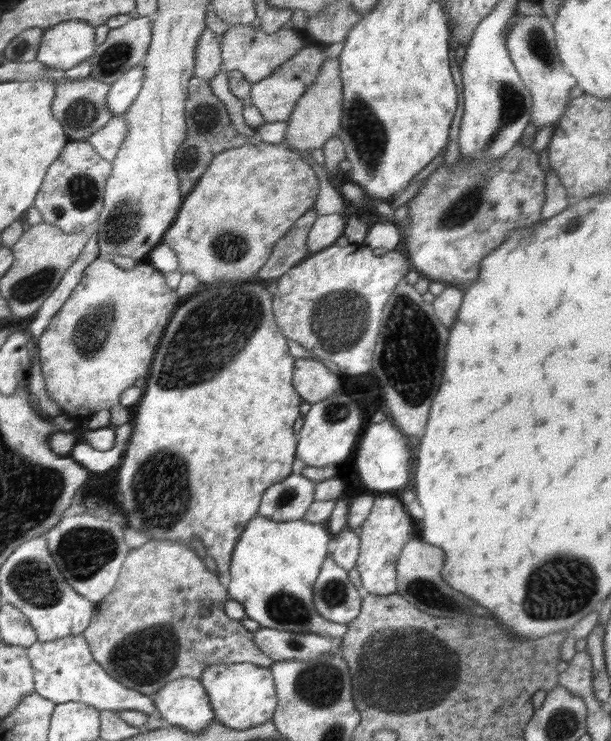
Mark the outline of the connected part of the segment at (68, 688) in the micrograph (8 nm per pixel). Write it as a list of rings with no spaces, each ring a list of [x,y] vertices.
[[[82,633],[54,639],[27,647],[29,660],[33,664],[34,689],[38,694],[52,699],[57,704],[64,702],[81,702],[101,710],[140,710],[144,714],[154,714],[156,705],[151,697],[140,694],[122,686],[120,682],[109,678],[109,675],[93,659],[86,638]]]

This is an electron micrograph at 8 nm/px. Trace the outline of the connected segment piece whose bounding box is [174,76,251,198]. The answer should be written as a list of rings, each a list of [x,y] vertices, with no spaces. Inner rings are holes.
[[[194,76],[189,80],[185,104],[185,122],[187,124],[187,137],[174,157],[174,168],[176,168],[176,174],[180,178],[179,194],[183,198],[193,190],[198,179],[204,174],[217,154],[251,142],[250,138],[240,134],[234,128],[224,103],[212,93],[209,81],[204,77]]]

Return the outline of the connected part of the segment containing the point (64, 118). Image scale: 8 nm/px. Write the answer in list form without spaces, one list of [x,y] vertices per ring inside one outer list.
[[[88,76],[75,81],[64,80],[58,85],[57,96],[54,97],[53,115],[62,124],[70,140],[87,141],[94,132],[98,132],[112,118],[106,108],[106,95],[110,91],[108,83],[100,82]]]

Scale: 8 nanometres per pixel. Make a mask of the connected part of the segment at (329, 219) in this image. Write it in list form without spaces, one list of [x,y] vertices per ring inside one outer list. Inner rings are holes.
[[[328,214],[317,218],[308,233],[306,248],[308,255],[316,254],[320,250],[332,246],[343,235],[345,220],[341,214]]]

